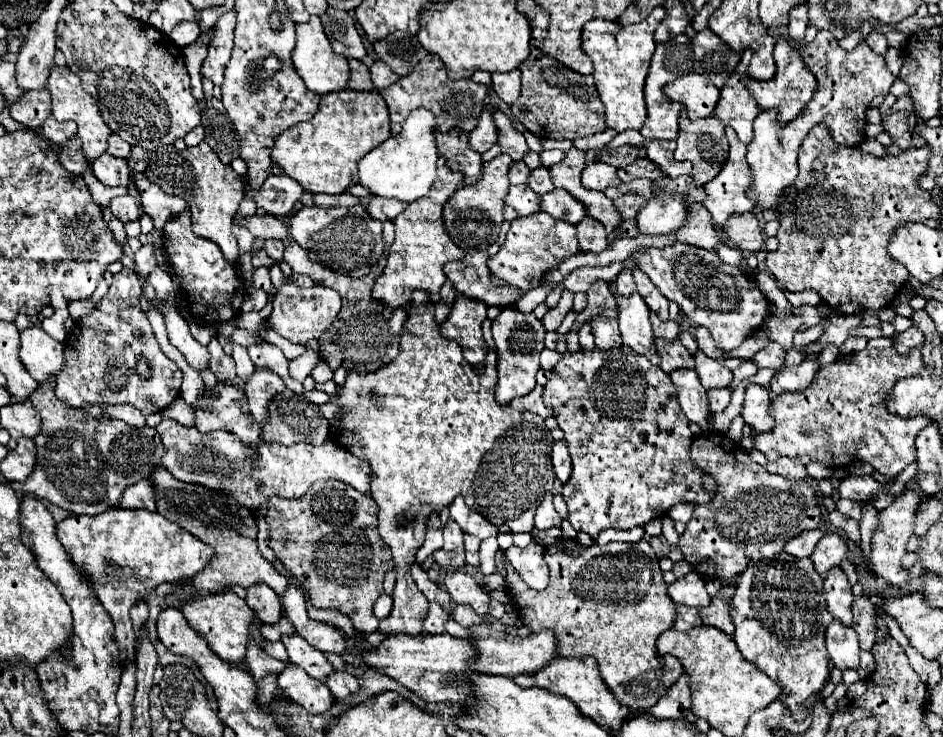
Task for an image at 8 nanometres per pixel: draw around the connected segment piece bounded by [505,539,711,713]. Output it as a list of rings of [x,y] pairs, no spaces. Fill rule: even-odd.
[[[559,539],[553,545],[545,549],[545,563],[549,567],[549,587],[543,591],[533,591],[527,587],[517,575],[515,569],[507,563],[505,571],[505,591],[513,597],[517,603],[517,609],[523,615],[525,625],[533,631],[539,633],[543,629],[551,629],[557,637],[557,651],[559,655],[591,655],[599,663],[599,673],[611,693],[615,693],[615,699],[629,707],[633,713],[649,711],[659,697],[673,685],[683,675],[683,667],[673,661],[673,657],[659,657],[655,649],[657,637],[669,629],[675,621],[675,603],[677,605],[687,605],[687,607],[705,607],[709,605],[709,595],[705,591],[705,579],[687,573],[685,577],[673,581],[669,587],[661,577],[659,569],[659,559],[655,557],[651,545],[647,541],[639,541],[639,555],[631,551],[633,547],[627,547],[627,543],[617,543],[617,555],[611,553],[611,545],[591,545],[585,547],[577,541],[571,539]]]

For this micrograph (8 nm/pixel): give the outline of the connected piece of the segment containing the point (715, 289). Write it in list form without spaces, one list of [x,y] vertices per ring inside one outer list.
[[[671,245],[663,249],[639,249],[633,257],[637,259],[639,269],[651,277],[669,301],[675,301],[681,307],[689,321],[709,329],[715,347],[723,353],[737,349],[767,317],[769,303],[757,285],[751,285],[755,281],[743,275],[737,267],[719,261],[713,251],[695,249],[691,245]]]

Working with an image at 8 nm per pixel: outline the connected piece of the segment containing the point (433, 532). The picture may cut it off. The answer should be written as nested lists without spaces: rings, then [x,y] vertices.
[[[437,513],[429,515],[427,527],[429,527],[427,537],[425,537],[423,545],[419,547],[419,551],[417,551],[417,555],[415,555],[415,561],[417,561],[417,563],[423,563],[429,555],[433,555],[437,549],[443,547],[443,523],[439,521],[439,515],[437,515]]]

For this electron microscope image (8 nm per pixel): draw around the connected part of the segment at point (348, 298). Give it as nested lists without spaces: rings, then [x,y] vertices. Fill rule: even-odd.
[[[291,243],[285,249],[285,261],[293,267],[295,273],[305,273],[315,283],[335,289],[343,299],[343,307],[341,307],[339,315],[335,317],[331,329],[325,335],[327,343],[319,343],[319,355],[327,361],[327,365],[333,371],[337,371],[343,365],[347,369],[357,369],[359,373],[371,373],[371,371],[377,371],[383,365],[391,363],[399,353],[399,335],[401,335],[403,323],[407,319],[407,311],[405,309],[387,309],[385,305],[379,305],[371,297],[371,285],[375,283],[375,279],[383,271],[385,259],[387,259],[387,255],[383,253],[379,257],[379,261],[371,267],[371,271],[365,277],[353,279],[349,275],[333,273],[331,269],[327,269],[327,267],[323,267],[319,263],[313,263],[313,267],[311,267],[311,259],[295,243]]]

